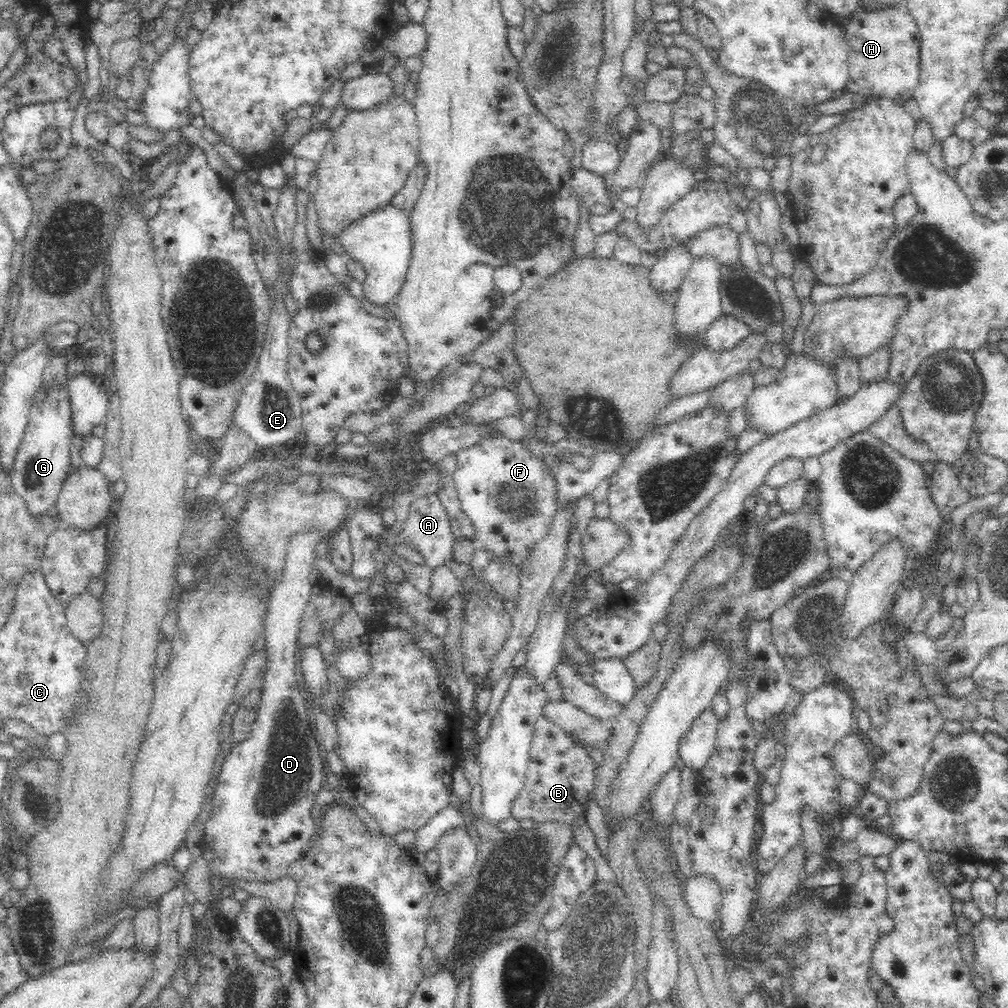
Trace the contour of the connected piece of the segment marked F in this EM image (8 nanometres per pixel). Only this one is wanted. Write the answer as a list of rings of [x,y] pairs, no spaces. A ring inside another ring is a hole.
[[[507,438],[499,439],[498,441],[484,442],[483,444],[474,446],[470,449],[461,450],[461,452],[456,453],[454,456],[456,458],[456,468],[453,480],[455,481],[455,488],[462,505],[462,510],[465,513],[468,513],[468,516],[472,517],[472,519],[474,519],[474,523],[476,523],[478,530],[477,534],[479,534],[476,540],[476,545],[494,549],[494,556],[498,553],[500,553],[500,555],[510,555],[510,559],[512,559],[512,561],[516,561],[516,565],[518,565],[526,548],[528,548],[528,544],[532,544],[532,542],[536,542],[536,540],[540,540],[540,538],[544,536],[546,526],[548,526],[547,522],[551,519],[552,513],[557,507],[553,495],[554,475],[550,474],[550,471],[548,471],[548,465],[544,465],[541,460],[537,459],[536,456],[533,456],[529,452],[528,448],[522,445],[521,442],[512,442]]]

